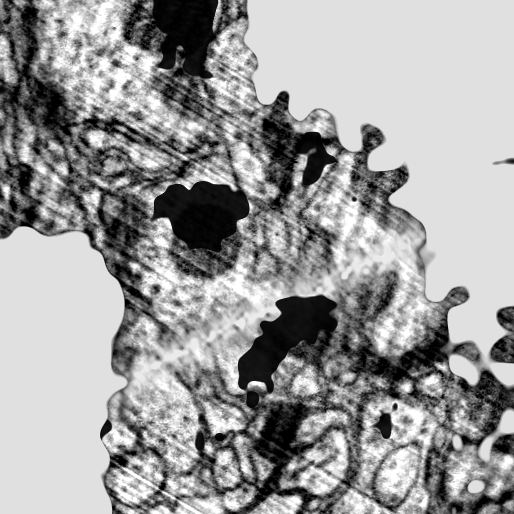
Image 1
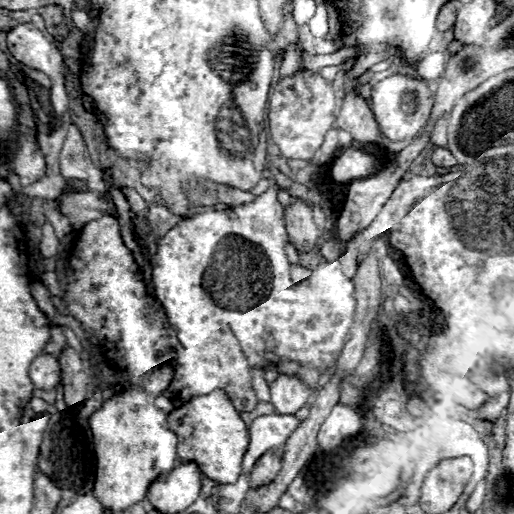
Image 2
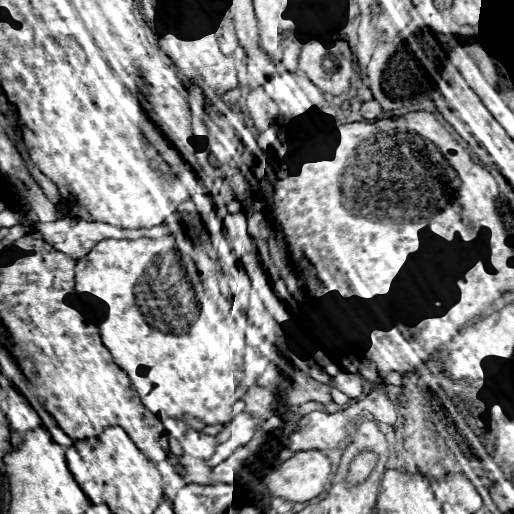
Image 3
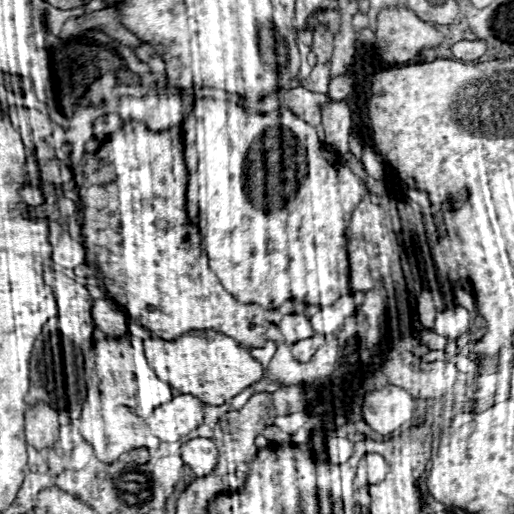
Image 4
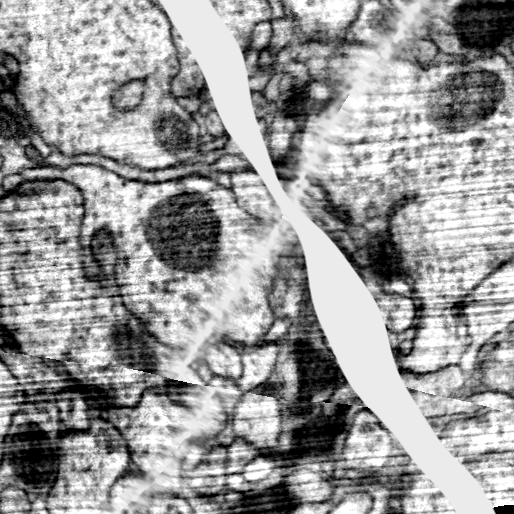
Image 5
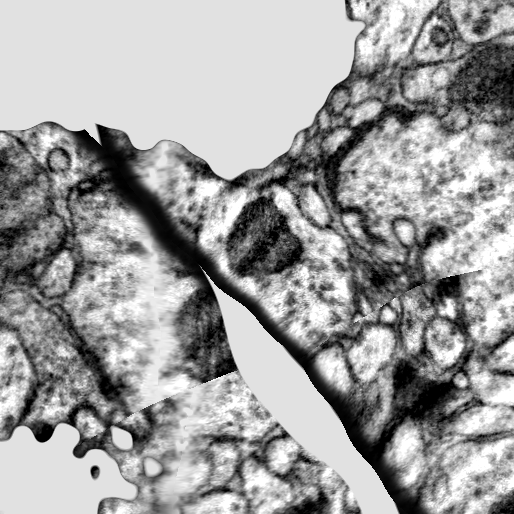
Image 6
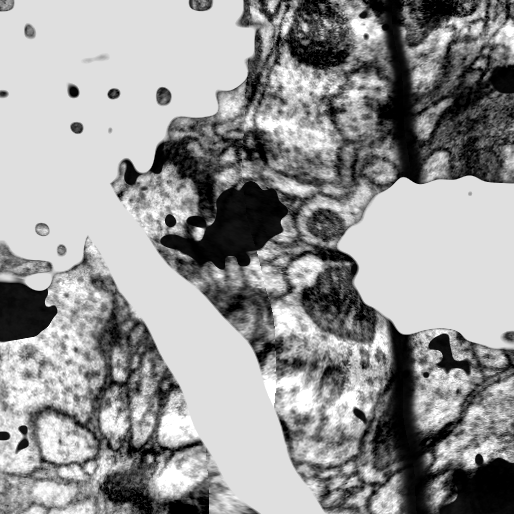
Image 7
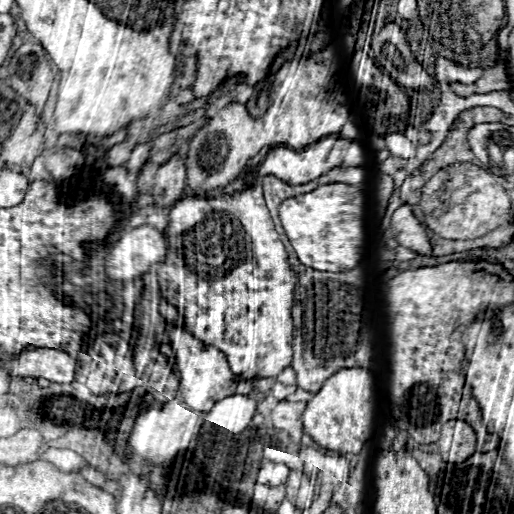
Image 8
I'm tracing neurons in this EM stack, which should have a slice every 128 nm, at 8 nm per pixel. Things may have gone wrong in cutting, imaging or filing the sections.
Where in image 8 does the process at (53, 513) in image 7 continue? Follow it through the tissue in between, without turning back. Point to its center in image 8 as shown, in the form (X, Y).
(22, 449)

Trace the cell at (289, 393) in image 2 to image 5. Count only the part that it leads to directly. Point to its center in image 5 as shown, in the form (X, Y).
(225, 361)

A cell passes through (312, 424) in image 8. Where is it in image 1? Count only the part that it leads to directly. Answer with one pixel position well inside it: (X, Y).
(169, 419)

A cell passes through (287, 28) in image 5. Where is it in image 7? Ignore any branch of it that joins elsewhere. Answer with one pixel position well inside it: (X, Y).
(290, 187)

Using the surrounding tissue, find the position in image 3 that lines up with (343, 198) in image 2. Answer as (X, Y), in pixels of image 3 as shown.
(272, 156)

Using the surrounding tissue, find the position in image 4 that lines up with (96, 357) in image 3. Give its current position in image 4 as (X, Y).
(196, 267)

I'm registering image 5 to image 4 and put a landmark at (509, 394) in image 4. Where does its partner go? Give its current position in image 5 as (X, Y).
(466, 392)

